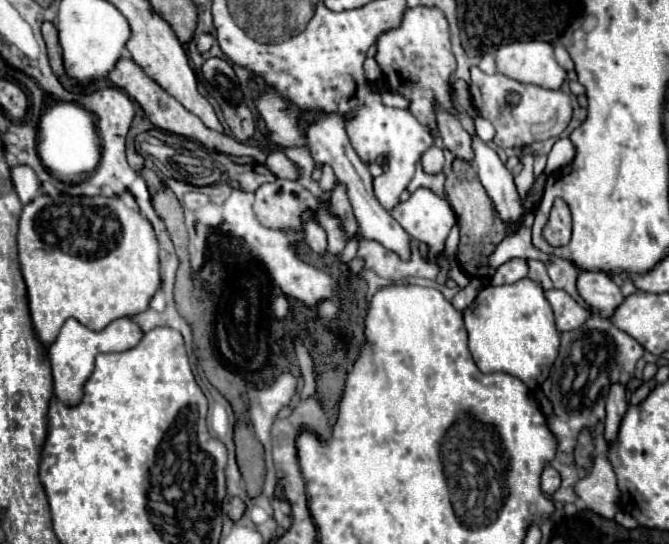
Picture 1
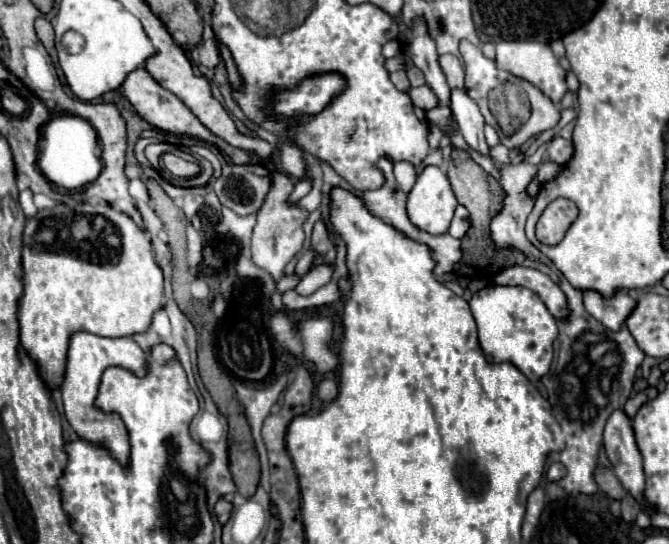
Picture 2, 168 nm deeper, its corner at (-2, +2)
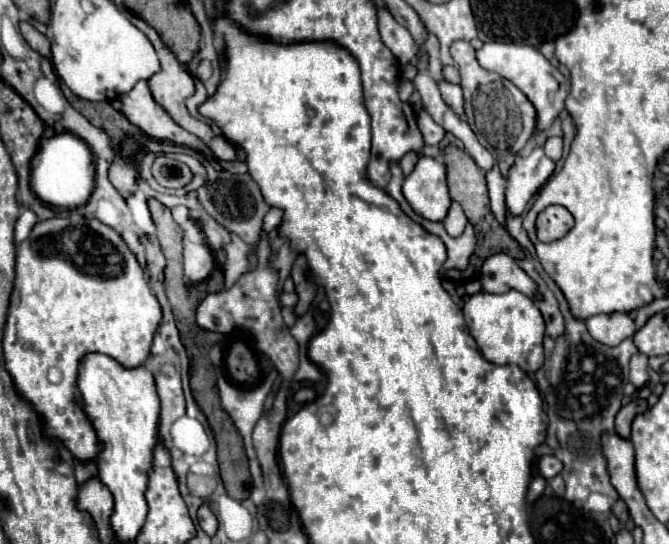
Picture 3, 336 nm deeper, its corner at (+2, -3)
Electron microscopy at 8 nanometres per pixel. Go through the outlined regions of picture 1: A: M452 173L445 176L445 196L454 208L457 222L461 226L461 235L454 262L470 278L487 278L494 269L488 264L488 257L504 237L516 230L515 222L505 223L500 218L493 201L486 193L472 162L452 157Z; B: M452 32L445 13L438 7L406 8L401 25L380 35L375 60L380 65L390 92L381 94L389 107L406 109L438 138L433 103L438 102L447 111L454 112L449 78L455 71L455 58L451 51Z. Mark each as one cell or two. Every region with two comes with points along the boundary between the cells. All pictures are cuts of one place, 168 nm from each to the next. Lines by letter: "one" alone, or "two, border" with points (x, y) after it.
A: one
B: two, border (390, 91), (406, 95), (409, 98), (409, 109)

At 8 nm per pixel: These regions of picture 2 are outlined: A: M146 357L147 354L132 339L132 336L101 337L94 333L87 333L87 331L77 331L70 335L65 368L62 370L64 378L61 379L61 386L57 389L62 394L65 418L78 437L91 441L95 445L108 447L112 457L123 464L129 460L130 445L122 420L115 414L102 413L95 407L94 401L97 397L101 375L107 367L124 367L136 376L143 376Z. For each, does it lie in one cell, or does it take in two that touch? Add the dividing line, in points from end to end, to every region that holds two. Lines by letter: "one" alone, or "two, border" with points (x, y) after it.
A: one

